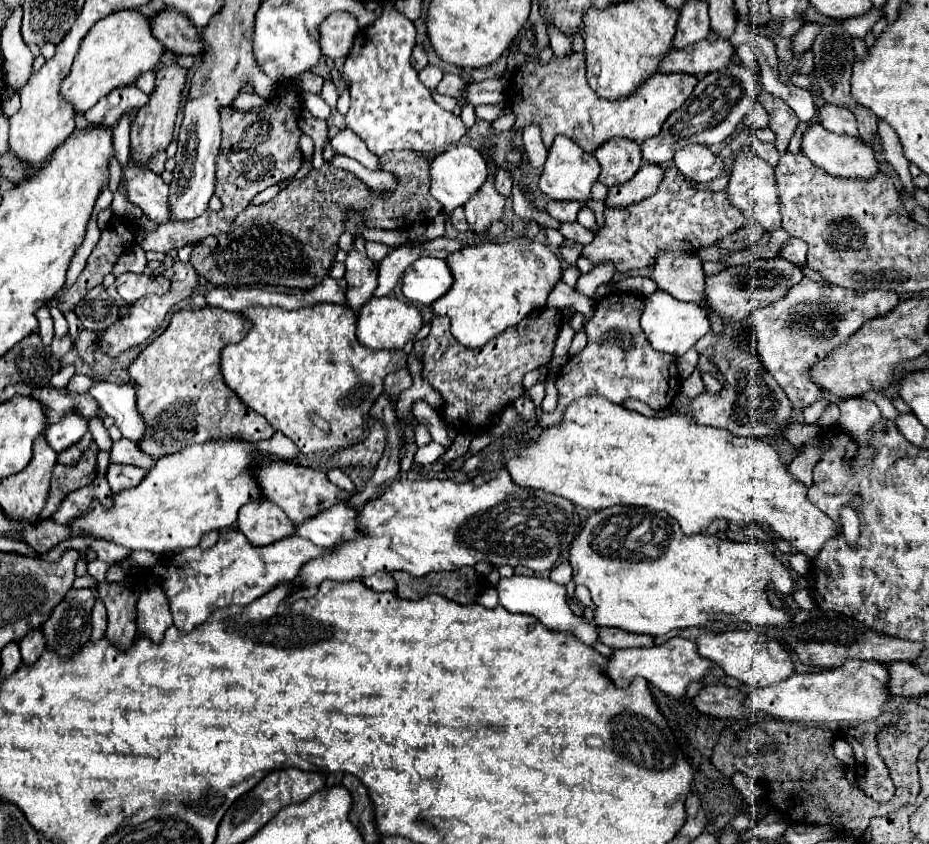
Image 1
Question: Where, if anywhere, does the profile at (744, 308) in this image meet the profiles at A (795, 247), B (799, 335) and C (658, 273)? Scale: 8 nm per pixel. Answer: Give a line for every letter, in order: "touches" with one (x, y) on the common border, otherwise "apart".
A: touches (789, 261)
B: touches (773, 301)
C: touches (703, 290)

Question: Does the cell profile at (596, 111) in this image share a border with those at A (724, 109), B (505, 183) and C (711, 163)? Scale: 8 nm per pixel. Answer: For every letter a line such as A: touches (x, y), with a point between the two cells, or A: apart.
A: touches (671, 113)
B: apart
C: apart

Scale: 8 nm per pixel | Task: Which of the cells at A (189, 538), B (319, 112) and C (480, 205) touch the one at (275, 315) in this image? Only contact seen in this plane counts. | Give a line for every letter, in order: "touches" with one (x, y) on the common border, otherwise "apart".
A: touches (289, 438)
B: apart
C: apart

